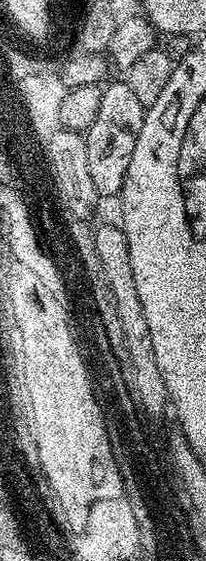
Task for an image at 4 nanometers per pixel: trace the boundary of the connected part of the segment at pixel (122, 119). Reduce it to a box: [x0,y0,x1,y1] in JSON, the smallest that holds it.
[84,80,146,199]

